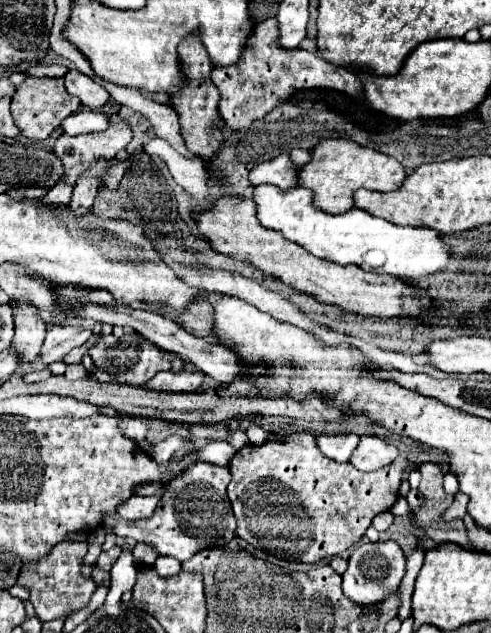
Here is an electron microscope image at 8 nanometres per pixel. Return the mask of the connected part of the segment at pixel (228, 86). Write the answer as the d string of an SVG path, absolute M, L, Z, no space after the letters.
M269 18L255 26L253 34L249 36L249 42L245 44L245 54L241 54L237 64L217 66L211 72L213 84L221 94L219 114L231 130L241 130L251 122L263 118L281 100L287 100L293 92L303 88L331 88L345 92L357 100L361 98L363 84L351 70L331 66L313 52L307 52L307 60L299 60L299 50L285 50L279 44L277 26L269 22L275 22L275 18Z

